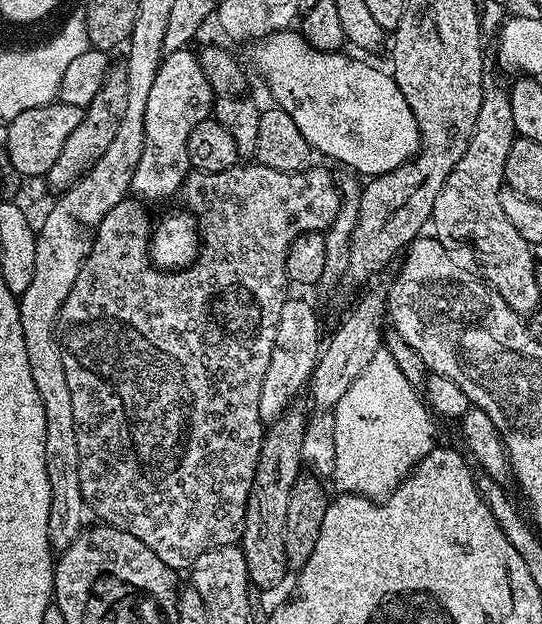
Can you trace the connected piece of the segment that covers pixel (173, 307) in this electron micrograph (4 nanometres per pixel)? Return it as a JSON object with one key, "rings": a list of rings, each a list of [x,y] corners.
{"rings":[[[236,164],[233,168],[222,170],[221,172],[213,172],[212,174],[188,173],[181,187],[181,195],[183,194],[184,204],[188,206],[184,207],[190,211],[197,223],[201,245],[198,254],[195,255],[194,262],[181,270],[160,270],[158,266],[152,263],[149,253],[149,243],[153,222],[152,219],[147,219],[146,212],[138,206],[140,203],[135,200],[124,200],[121,204],[117,204],[117,208],[113,208],[113,212],[109,212],[109,216],[105,216],[105,220],[101,220],[101,224],[95,229],[95,241],[92,242],[91,250],[88,252],[85,261],[83,261],[81,272],[77,276],[77,280],[69,292],[69,296],[61,308],[57,323],[57,341],[61,348],[61,364],[65,364],[65,380],[69,380],[69,396],[73,396],[73,424],[77,432],[81,496],[84,502],[87,503],[90,513],[92,515],[96,514],[99,517],[96,519],[100,523],[116,526],[125,532],[129,532],[129,536],[135,536],[137,540],[141,540],[141,544],[145,544],[145,548],[152,550],[166,566],[171,567],[176,572],[182,572],[183,569],[183,571],[186,571],[188,568],[194,566],[197,556],[201,556],[213,548],[236,545],[242,539],[243,529],[245,528],[245,508],[249,500],[249,492],[253,488],[253,476],[257,472],[257,456],[261,452],[261,444],[263,443],[263,435],[265,433],[265,423],[259,415],[259,409],[261,408],[261,384],[265,380],[265,368],[269,368],[269,356],[273,348],[273,340],[277,340],[277,319],[281,317],[281,304],[285,301],[285,294],[282,294],[282,290],[285,288],[288,289],[289,286],[287,273],[285,272],[285,260],[289,252],[289,244],[294,238],[310,230],[327,231],[337,216],[341,201],[337,178],[334,178],[329,171],[322,170],[319,166],[312,165],[308,169],[298,170],[297,172],[277,172],[277,168],[265,168],[258,164],[250,164],[251,166],[243,165]]]}

